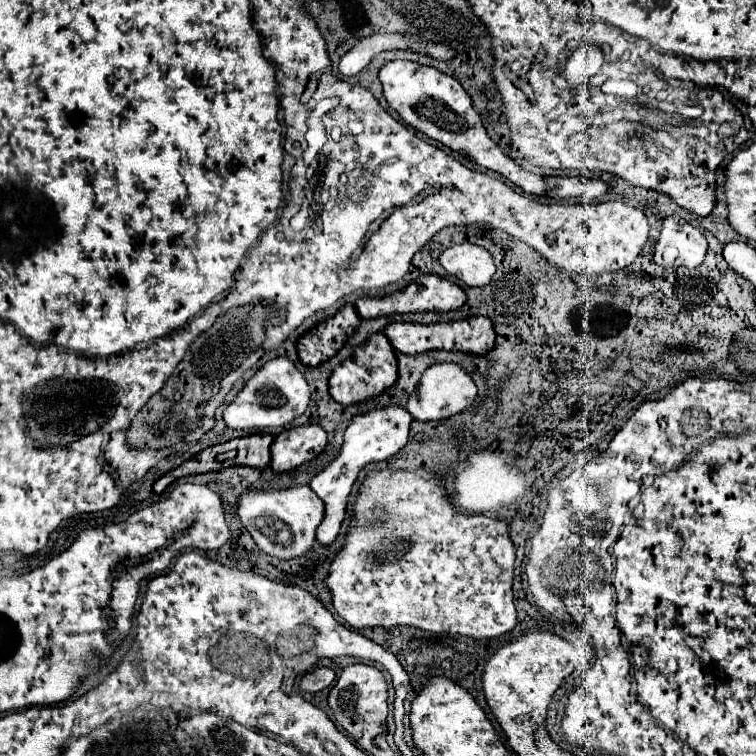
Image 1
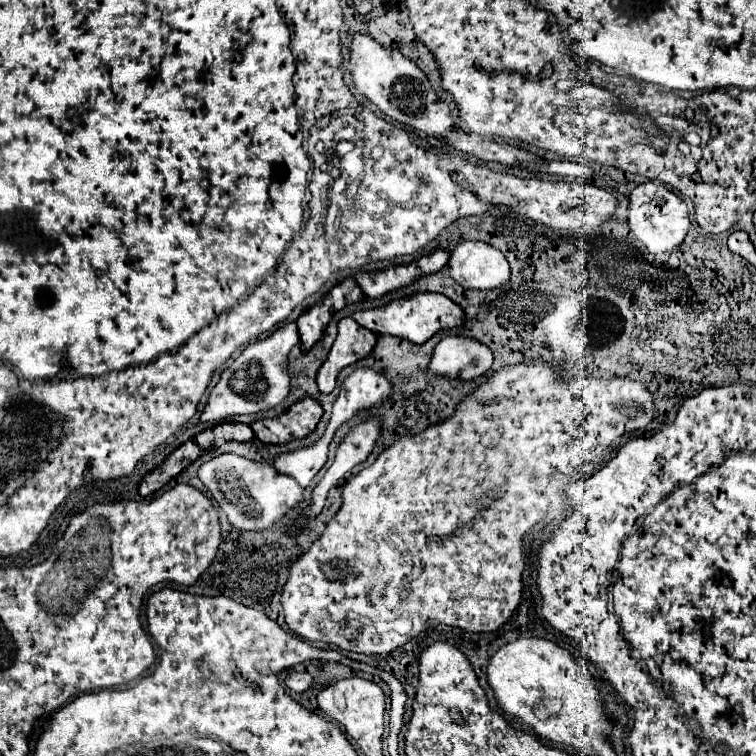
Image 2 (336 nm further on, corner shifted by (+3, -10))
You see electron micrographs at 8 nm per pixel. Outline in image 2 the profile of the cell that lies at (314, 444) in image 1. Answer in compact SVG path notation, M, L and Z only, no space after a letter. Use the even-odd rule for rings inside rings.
M304 398L296 402L286 414L254 422L252 430L264 444L288 444L290 440L302 440L310 436L322 418L322 408L316 400Z

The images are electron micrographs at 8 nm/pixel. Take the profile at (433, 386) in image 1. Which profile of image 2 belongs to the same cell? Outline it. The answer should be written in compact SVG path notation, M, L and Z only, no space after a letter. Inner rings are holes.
M446 336L434 348L428 372L450 380L476 380L492 368L492 352L470 338Z

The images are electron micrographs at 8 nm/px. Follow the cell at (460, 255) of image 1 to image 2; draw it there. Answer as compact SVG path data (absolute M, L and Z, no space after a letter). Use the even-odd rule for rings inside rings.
M486 242L458 244L448 266L452 278L468 290L494 290L510 278L510 266L504 254Z

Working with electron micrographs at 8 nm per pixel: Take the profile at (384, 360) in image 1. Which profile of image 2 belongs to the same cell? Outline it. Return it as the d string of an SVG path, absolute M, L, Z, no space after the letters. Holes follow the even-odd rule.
M342 318L338 324L338 338L328 354L328 360L318 370L316 382L320 392L330 394L336 386L338 374L346 366L366 358L366 354L370 354L370 350L374 348L374 342L378 342L378 336L374 332L364 330L354 322L354 318Z

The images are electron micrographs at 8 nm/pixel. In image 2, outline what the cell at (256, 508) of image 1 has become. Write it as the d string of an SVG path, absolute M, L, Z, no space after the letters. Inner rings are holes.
M220 454L204 462L198 470L198 478L212 494L212 500L222 508L228 524L240 532L258 532L272 528L290 508L302 502L302 488L284 474L278 474L274 466L252 462L236 454Z

